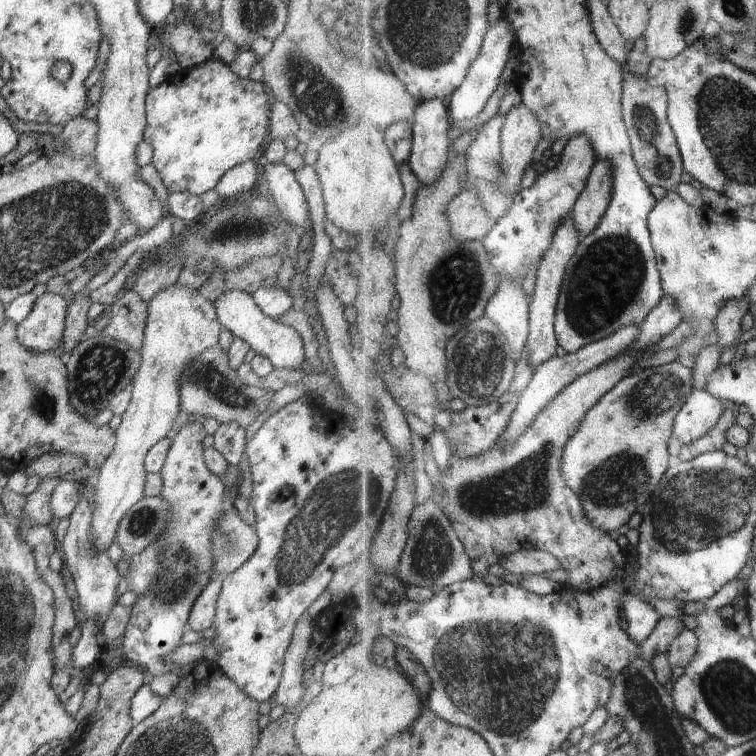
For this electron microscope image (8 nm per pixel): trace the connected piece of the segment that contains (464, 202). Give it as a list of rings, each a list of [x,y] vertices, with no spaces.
[[[462,190],[449,205],[448,214],[458,241],[483,242],[495,226],[478,194],[471,191]]]

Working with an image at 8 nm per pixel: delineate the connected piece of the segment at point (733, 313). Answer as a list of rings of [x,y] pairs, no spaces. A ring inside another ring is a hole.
[[[750,298],[742,301],[731,301],[719,315],[717,332],[720,337],[718,345],[724,349],[737,346],[742,341],[743,323],[746,314],[750,313]]]

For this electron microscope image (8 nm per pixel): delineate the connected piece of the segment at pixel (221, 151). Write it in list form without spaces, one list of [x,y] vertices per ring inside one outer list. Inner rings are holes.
[[[214,58],[209,59],[203,64],[188,69],[182,69],[176,75],[168,76],[167,79],[159,86],[156,86],[156,88],[150,89],[145,99],[147,126],[143,138],[144,141],[152,144],[154,157],[152,158],[151,164],[153,164],[158,173],[160,173],[160,178],[162,179],[164,186],[168,189],[168,193],[180,192],[201,196],[209,190],[213,190],[228,170],[231,170],[248,160],[253,160],[265,136],[268,136],[266,127],[269,125],[270,103],[271,97],[262,82],[252,81],[249,78],[239,78],[228,65],[224,64],[221,60],[215,60]]]

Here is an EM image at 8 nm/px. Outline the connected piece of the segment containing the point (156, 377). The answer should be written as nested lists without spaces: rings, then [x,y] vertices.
[[[176,284],[158,292],[147,305],[148,319],[144,328],[142,340],[141,366],[136,371],[132,380],[131,399],[126,412],[122,416],[122,423],[115,431],[116,445],[114,451],[105,460],[102,467],[98,468],[100,474],[93,480],[93,510],[90,520],[90,539],[98,553],[106,553],[115,540],[117,529],[122,518],[128,513],[134,504],[144,497],[146,485],[146,470],[144,460],[148,450],[154,447],[161,439],[164,439],[175,424],[178,414],[181,412],[180,392],[178,392],[178,378],[182,376],[182,370],[190,366],[204,350],[214,348],[219,343],[219,335],[224,330],[216,315],[216,308],[212,302],[205,300],[197,290],[190,286]]]

